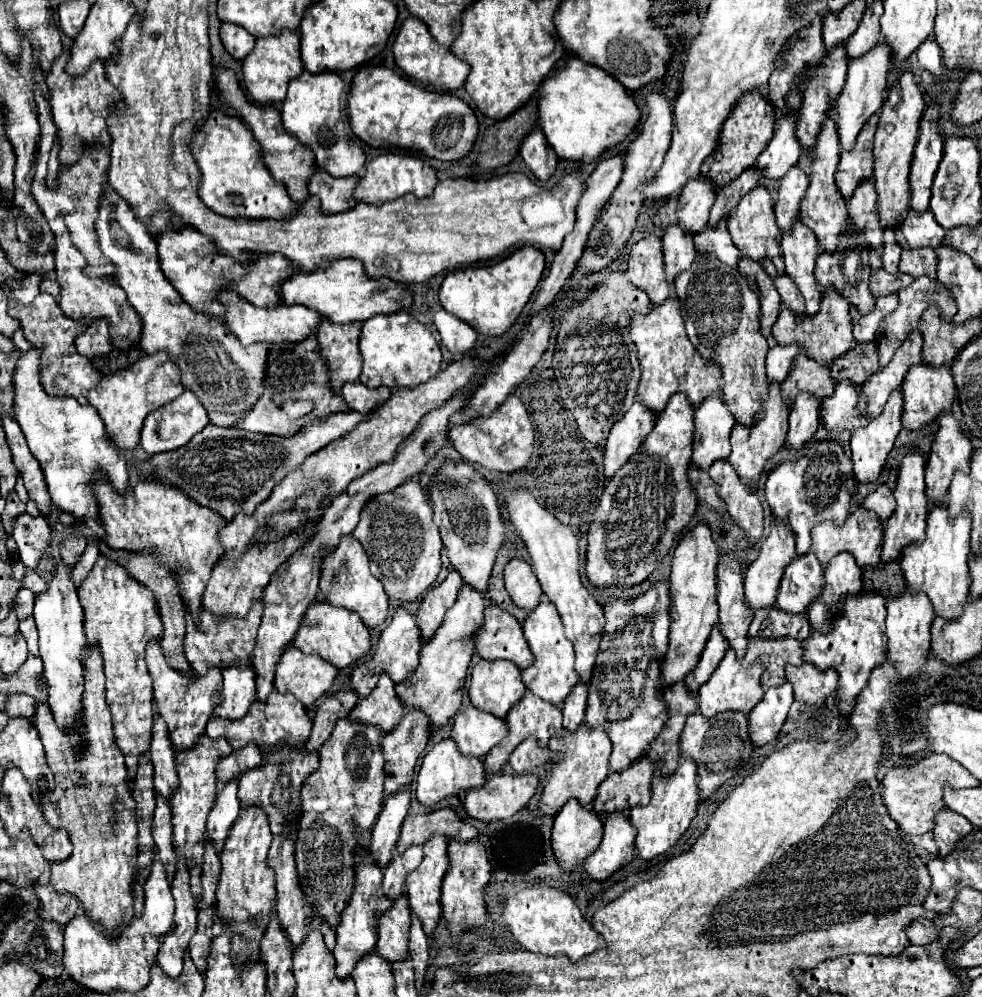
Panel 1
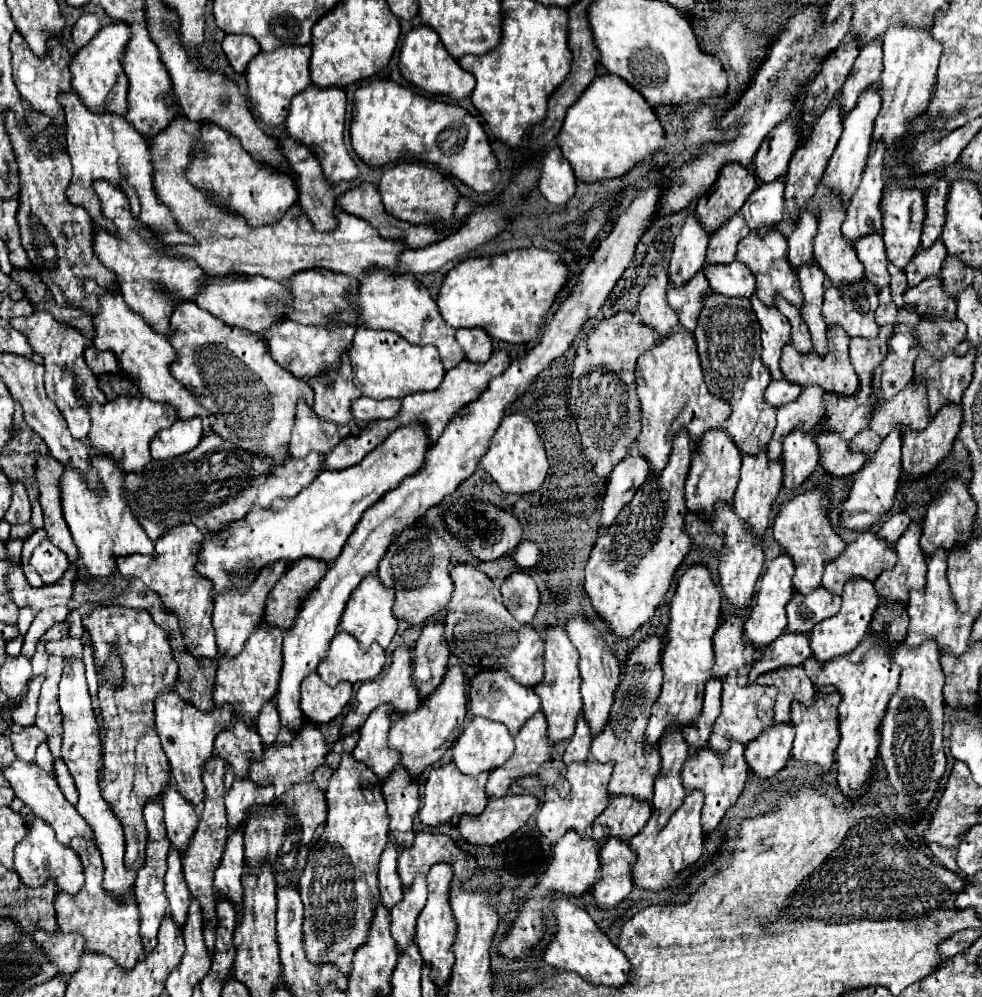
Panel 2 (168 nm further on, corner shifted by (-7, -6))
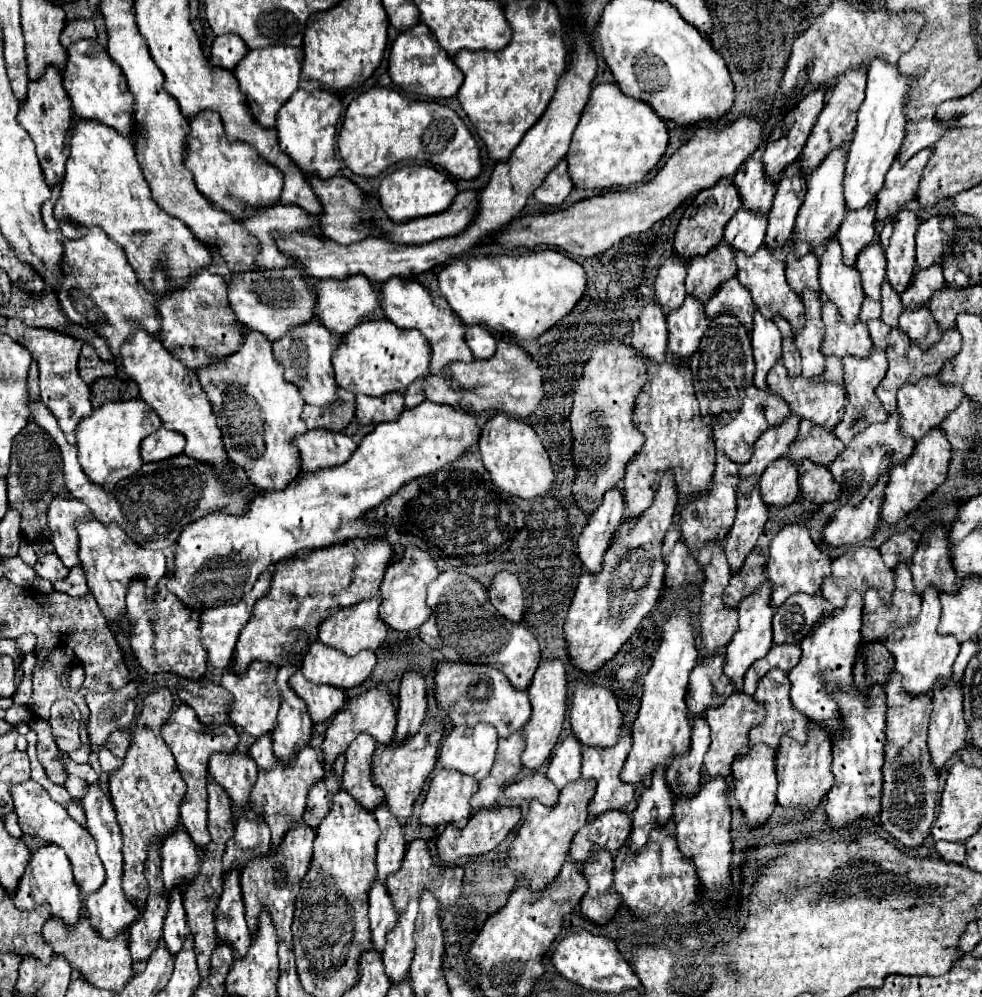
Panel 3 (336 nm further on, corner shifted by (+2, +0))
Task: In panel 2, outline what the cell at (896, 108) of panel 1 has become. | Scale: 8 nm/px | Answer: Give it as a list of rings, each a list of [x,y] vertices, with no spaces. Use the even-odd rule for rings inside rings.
[[[890,184],[884,190],[884,200],[882,200],[882,214],[884,214],[884,232],[882,238],[886,242],[886,252],[888,260],[898,268],[904,270],[908,264],[908,258],[916,254],[920,248],[920,232],[922,232],[922,222],[924,222],[924,194],[920,190],[910,190],[910,188],[900,188],[898,184]]]

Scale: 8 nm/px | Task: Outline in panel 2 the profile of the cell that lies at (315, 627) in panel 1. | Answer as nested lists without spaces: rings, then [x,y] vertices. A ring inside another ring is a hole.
[[[338,632],[332,642],[328,656],[318,666],[318,676],[328,686],[340,682],[366,682],[378,678],[384,668],[384,650],[374,644],[368,652],[362,652],[350,634]]]

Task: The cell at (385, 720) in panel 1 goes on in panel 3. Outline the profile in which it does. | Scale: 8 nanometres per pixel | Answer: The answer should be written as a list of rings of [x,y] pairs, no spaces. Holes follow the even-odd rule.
[[[359,734],[347,748],[345,772],[343,772],[343,790],[347,790],[359,804],[369,810],[375,810],[375,804],[383,800],[383,790],[373,782],[371,758],[375,750],[375,740],[369,734]]]

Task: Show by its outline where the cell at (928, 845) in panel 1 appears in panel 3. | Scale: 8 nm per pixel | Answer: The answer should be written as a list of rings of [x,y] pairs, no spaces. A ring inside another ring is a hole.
[[[937,842],[935,848],[945,862],[963,862],[965,856],[963,842]]]

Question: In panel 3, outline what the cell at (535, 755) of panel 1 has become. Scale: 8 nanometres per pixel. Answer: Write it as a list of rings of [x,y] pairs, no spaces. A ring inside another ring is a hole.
[[[539,772],[511,782],[509,786],[505,786],[503,792],[511,800],[541,800],[541,804],[545,802],[547,806],[553,806],[559,796],[557,786],[545,774]]]

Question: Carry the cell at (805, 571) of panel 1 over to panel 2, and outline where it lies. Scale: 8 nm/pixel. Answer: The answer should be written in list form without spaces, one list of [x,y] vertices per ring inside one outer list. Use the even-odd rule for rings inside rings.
[[[818,588],[808,596],[794,594],[786,606],[788,612],[786,632],[810,634],[818,622],[834,616],[840,610],[840,602],[842,598],[830,594],[826,588]]]

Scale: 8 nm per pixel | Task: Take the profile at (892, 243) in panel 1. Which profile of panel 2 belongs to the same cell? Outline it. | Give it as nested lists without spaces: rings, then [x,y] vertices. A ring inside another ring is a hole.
[[[894,264],[888,266],[890,270],[890,292],[892,292],[892,302],[898,306],[898,308],[904,308],[904,290],[908,288],[906,286],[906,278],[904,278],[904,272],[898,270]]]

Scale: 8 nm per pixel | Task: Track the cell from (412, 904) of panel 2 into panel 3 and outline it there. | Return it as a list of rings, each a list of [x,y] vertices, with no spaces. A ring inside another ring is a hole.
[[[411,898],[407,908],[399,914],[393,930],[387,934],[387,944],[383,948],[383,964],[387,976],[395,980],[405,980],[409,976],[409,966],[413,960],[413,926],[419,910],[419,900]]]

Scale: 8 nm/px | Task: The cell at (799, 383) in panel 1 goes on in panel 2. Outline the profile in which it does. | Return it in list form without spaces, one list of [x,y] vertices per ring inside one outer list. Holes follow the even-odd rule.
[[[808,386],[802,390],[798,400],[780,406],[772,440],[784,440],[796,428],[802,428],[802,432],[810,432],[824,412],[822,394],[824,394],[822,388]]]

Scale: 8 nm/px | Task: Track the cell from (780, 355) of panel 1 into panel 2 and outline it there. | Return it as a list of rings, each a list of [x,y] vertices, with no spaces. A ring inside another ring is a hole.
[[[772,380],[764,398],[770,406],[780,408],[780,406],[796,400],[800,396],[800,392],[802,392],[802,388],[796,384],[790,384],[788,380]]]

